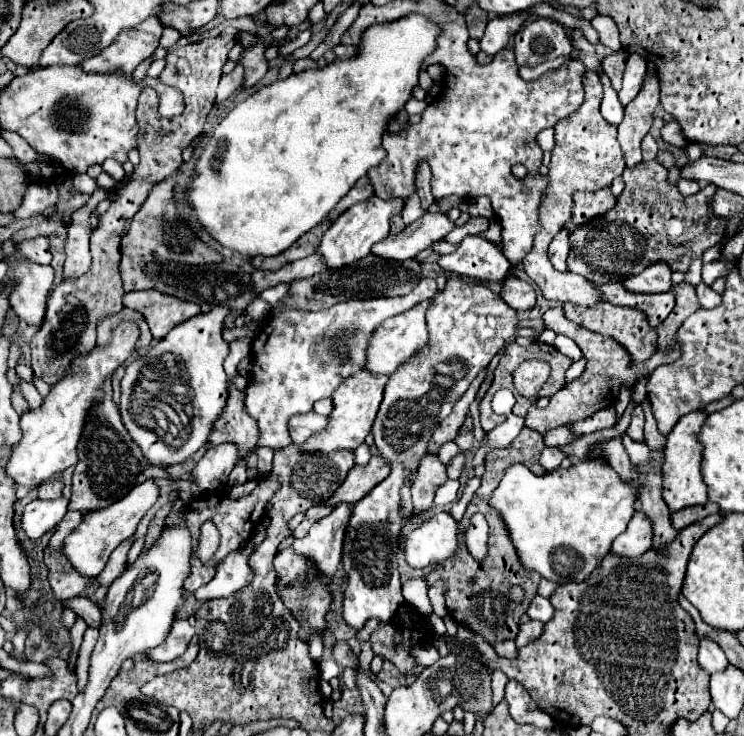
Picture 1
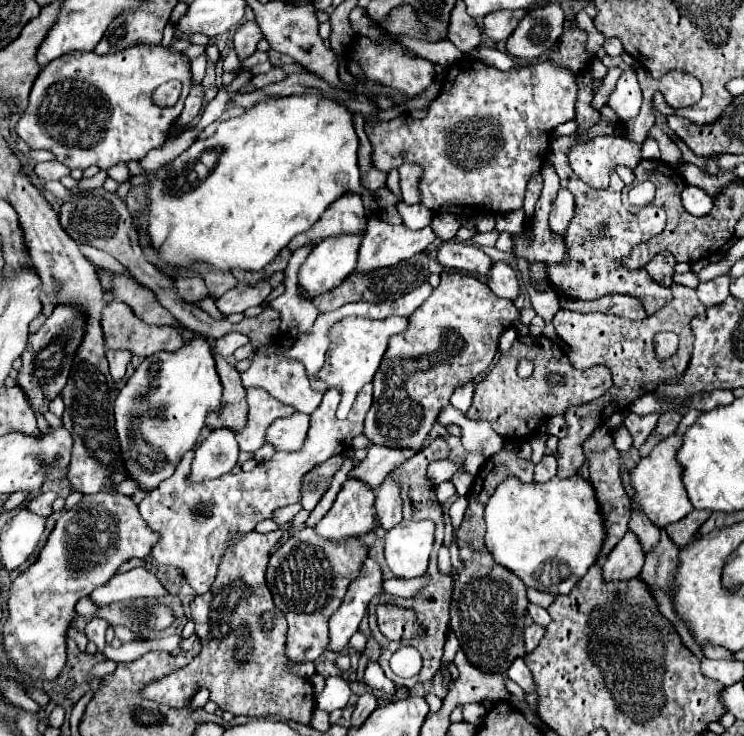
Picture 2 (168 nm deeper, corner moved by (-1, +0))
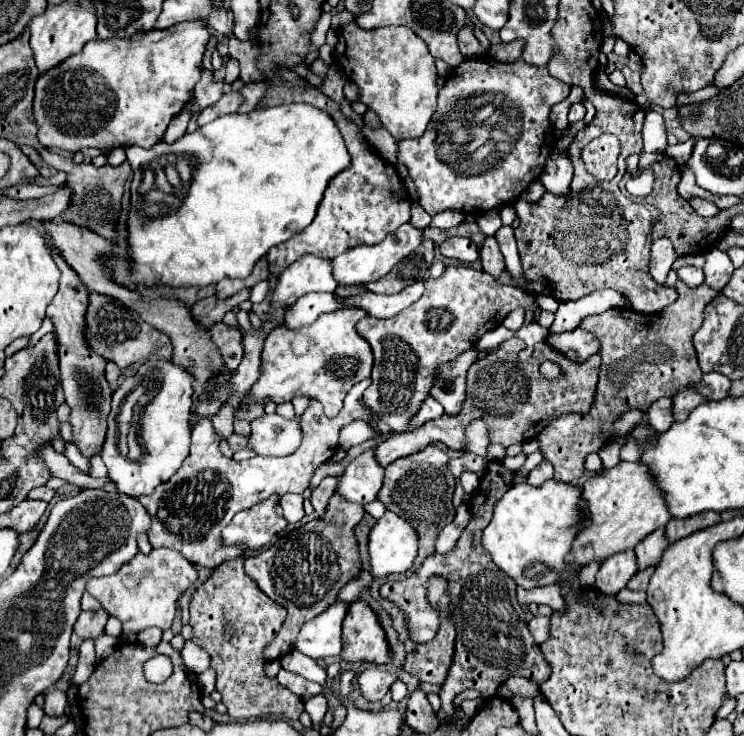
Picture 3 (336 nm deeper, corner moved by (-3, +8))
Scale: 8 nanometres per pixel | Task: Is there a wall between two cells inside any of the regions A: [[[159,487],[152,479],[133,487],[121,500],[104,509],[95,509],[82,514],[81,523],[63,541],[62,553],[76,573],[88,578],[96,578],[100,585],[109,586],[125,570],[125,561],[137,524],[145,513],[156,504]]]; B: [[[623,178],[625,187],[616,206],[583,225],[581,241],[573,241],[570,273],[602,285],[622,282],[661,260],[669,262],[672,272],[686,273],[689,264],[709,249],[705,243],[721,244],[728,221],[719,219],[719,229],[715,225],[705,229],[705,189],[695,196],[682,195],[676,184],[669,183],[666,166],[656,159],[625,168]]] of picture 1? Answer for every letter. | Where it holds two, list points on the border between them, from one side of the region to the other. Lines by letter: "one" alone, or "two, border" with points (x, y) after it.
A: two, border (130, 538), (123, 540), (110, 553), (97, 577)
B: one

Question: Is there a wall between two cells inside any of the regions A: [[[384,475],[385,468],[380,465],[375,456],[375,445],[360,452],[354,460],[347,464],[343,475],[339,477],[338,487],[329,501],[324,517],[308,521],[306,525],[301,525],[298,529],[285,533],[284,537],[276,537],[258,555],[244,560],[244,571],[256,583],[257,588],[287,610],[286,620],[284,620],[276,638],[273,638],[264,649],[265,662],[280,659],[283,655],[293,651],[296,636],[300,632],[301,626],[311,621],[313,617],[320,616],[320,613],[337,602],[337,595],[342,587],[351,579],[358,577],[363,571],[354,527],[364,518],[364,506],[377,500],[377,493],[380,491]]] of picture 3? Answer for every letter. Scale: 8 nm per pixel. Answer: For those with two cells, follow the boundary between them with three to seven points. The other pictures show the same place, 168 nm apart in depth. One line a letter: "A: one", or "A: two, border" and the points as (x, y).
A: two, border (338, 487), (339, 494), (345, 500), (350, 500), (363, 506)

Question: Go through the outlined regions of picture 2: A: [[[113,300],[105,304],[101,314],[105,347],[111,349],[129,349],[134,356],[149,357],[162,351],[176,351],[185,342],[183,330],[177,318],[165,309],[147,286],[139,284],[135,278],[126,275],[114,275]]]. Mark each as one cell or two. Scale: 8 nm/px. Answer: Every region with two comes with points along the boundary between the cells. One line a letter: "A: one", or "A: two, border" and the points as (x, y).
A: two, border (115, 299), (117, 298), (126, 303), (146, 322), (172, 324), (179, 327)

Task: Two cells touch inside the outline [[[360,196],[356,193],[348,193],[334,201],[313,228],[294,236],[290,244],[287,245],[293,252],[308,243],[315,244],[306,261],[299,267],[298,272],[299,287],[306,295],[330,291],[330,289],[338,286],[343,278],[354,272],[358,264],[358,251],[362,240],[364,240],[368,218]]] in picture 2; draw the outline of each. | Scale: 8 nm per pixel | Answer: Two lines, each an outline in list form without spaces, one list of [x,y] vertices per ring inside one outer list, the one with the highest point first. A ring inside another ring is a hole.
[[[348,193],[334,201],[313,228],[294,236],[287,247],[293,252],[308,243],[317,244],[328,236],[365,232],[368,217],[360,196]]]
[[[365,232],[341,233],[341,235],[325,237],[315,244],[306,261],[299,267],[298,283],[303,292],[306,295],[315,295],[330,291],[338,286],[343,278],[354,272],[358,264],[358,251],[362,240],[364,240],[364,234]]]

